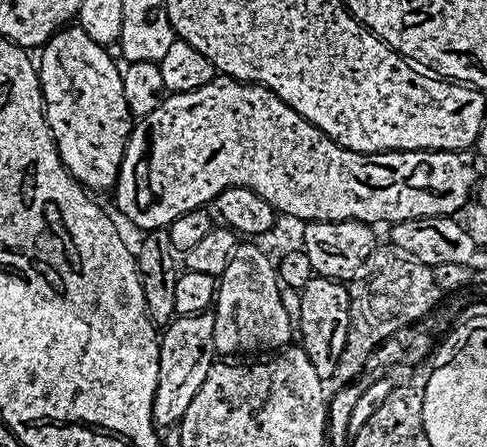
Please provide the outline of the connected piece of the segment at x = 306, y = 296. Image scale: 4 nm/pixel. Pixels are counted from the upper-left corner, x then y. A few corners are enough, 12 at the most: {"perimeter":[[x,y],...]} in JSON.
{"perimeter":[[338,279],[301,288],[301,350],[320,377],[336,374],[353,327]]}

